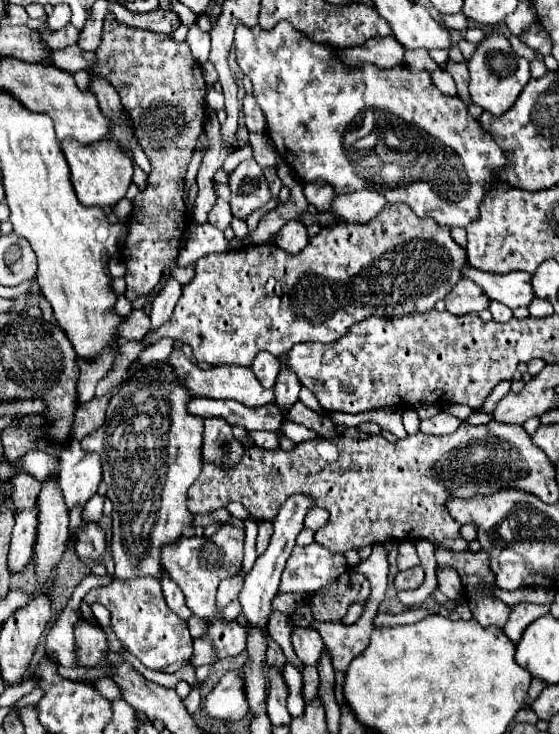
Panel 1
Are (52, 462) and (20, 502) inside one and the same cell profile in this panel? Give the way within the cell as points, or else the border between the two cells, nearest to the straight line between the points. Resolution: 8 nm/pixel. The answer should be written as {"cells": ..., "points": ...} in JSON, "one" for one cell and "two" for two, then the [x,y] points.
{"cells":"two","points":[[17,468],[23,469],[25,472],[32,474],[36,479],[39,479],[42,483]]}

